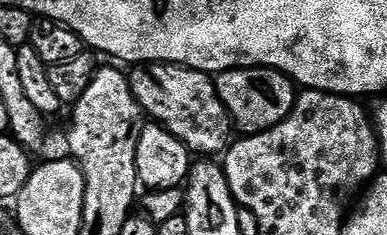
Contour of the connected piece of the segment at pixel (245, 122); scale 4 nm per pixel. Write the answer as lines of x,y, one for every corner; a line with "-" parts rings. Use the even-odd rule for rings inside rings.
230,69
218,74
214,78
217,87
217,95
221,103
227,108
234,128
244,129
244,134
263,133
266,129
272,129
274,125
280,125
291,109
295,106
297,96
296,82
277,69

